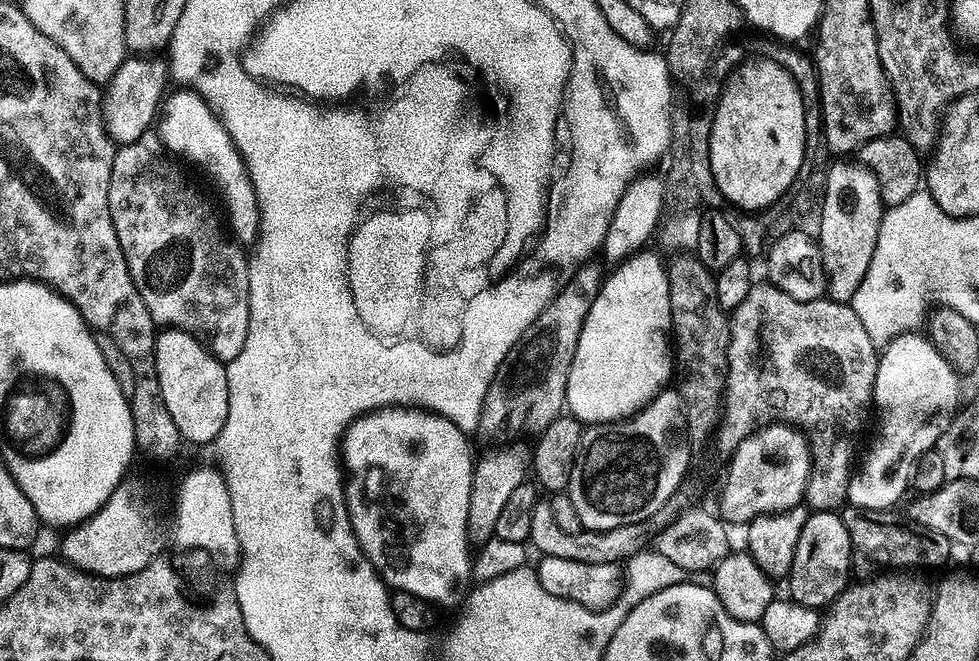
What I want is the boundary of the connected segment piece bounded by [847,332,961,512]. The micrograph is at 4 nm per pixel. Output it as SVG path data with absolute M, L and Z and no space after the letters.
M904 333L883 345L879 353L872 398L875 415L876 412L880 415L880 429L864 465L853 471L852 480L848 483L847 503L853 508L879 512L895 509L904 491L909 491L917 458L937 447L961 403L961 377L952 369L950 362L938 354L931 339L920 335Z

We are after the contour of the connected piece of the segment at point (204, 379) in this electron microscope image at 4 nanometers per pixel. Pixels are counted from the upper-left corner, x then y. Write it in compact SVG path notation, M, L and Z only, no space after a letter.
M176 328L157 335L154 362L158 386L162 386L162 402L166 402L166 410L170 410L174 426L178 426L181 441L211 445L222 426L226 426L230 382L226 378L225 365L193 336Z

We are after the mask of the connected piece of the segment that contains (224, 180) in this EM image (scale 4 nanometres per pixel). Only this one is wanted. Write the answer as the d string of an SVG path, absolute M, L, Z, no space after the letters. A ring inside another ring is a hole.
M176 90L163 101L158 113L158 135L169 153L181 152L192 164L197 164L202 171L220 187L224 195L224 204L228 207L226 224L231 235L241 245L248 246L256 239L260 230L260 211L250 174L240 157L240 151L234 146L230 134L222 126L220 119L212 113L212 107L198 93L191 90ZM172 96L172 97L171 97ZM160 124L160 128L159 128Z

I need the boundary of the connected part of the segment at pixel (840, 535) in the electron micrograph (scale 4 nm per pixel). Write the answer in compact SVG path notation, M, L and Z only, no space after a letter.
M836 510L813 511L806 518L806 526L802 526L802 534L794 550L792 569L786 577L786 585L792 591L789 592L791 600L817 610L831 604L844 593L850 583L848 575L852 572L852 556L854 557L854 549L843 515Z

